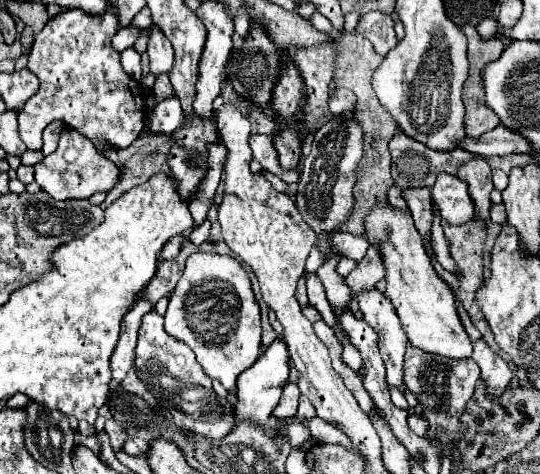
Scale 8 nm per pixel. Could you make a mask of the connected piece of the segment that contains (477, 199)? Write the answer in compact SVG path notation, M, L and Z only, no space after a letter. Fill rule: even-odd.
M485 159L471 161L469 165L463 165L459 169L457 177L461 177L461 181L465 181L469 185L469 195L471 195L473 205L475 205L475 219L487 221L489 219L489 207L491 207L489 195L493 191L489 163Z

